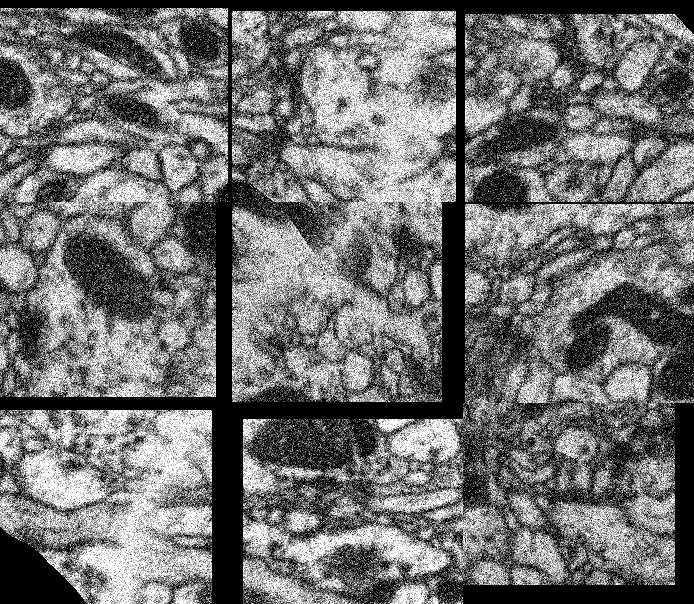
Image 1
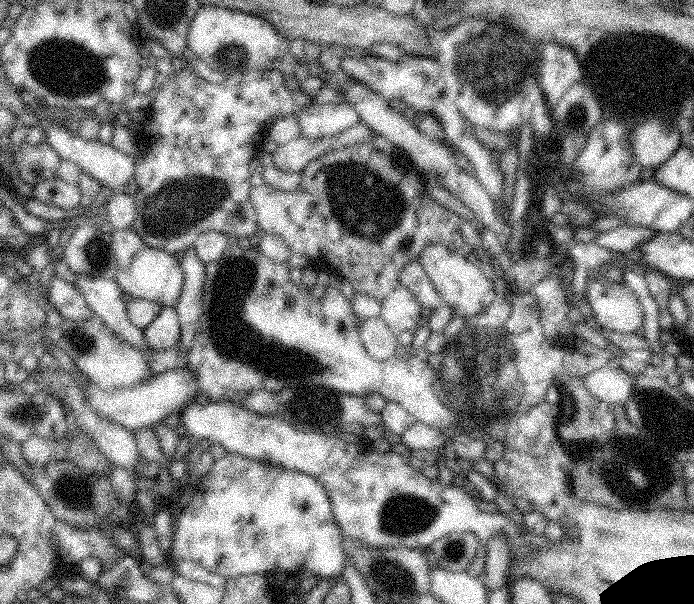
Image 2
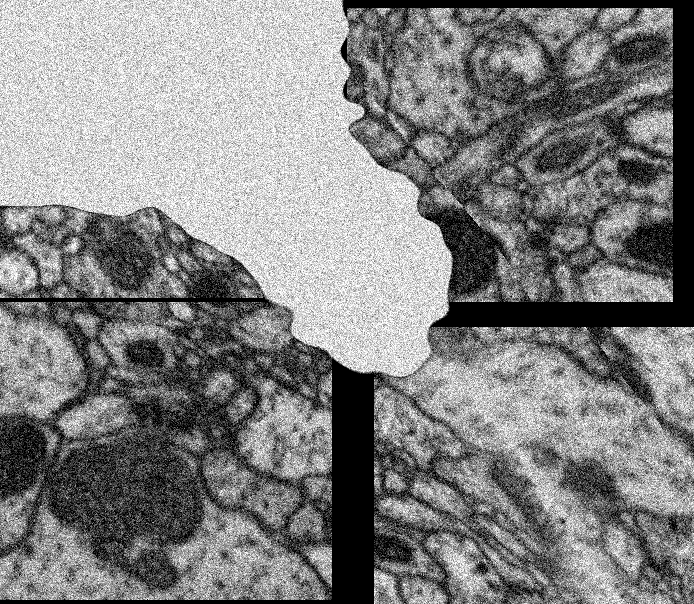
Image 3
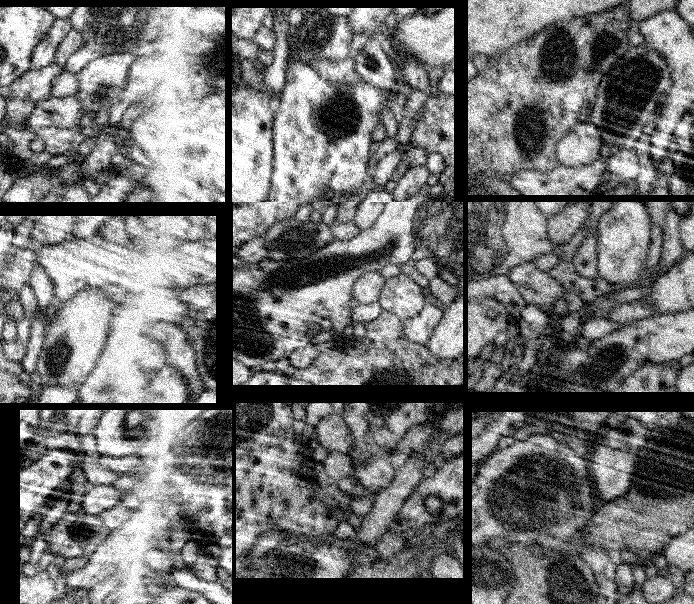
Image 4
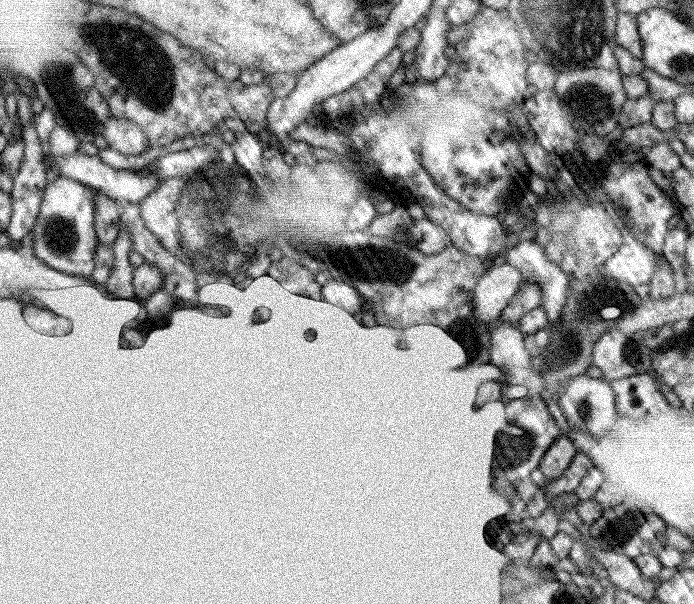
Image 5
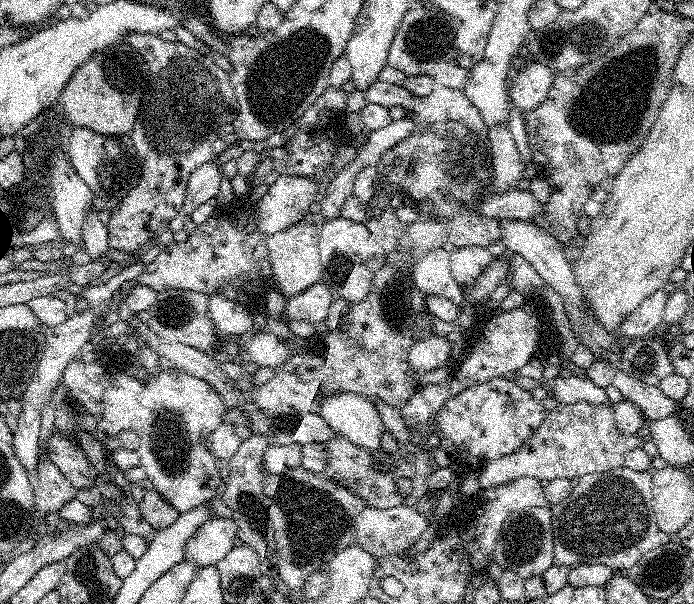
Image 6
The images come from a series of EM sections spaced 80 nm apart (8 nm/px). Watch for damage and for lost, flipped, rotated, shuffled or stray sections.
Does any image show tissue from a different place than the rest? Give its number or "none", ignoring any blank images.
3

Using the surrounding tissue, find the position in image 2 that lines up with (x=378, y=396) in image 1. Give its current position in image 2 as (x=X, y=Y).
(x=428, y=301)

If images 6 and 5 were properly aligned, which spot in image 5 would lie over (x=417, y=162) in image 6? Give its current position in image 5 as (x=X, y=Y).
(x=217, y=239)

